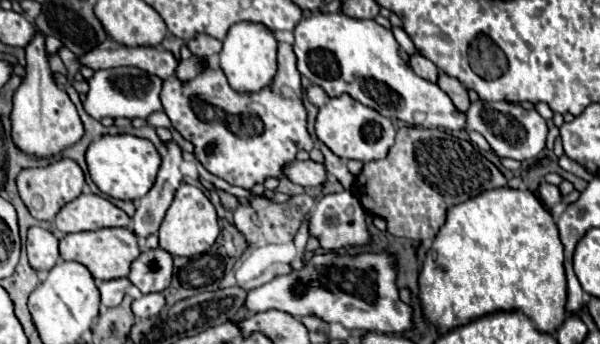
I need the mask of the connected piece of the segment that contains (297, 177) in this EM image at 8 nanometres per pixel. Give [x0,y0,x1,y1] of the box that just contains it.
[284,161,328,187]

